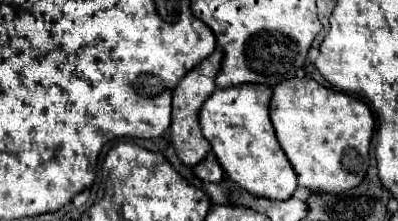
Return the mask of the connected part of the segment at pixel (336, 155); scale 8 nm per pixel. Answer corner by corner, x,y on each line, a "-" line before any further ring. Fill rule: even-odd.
293,77
275,87
271,99
271,121
301,187
311,191
343,193
363,183
369,169
369,147
375,119
361,99
327,89
311,77

